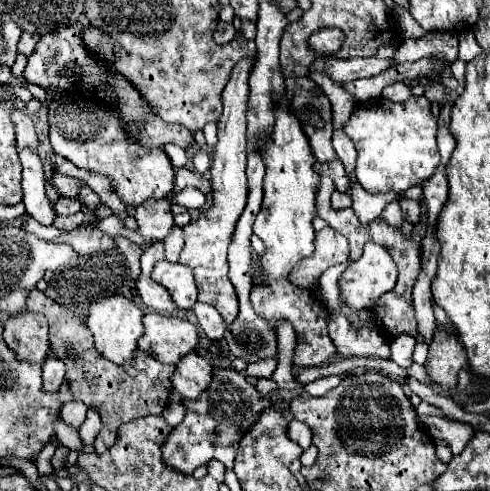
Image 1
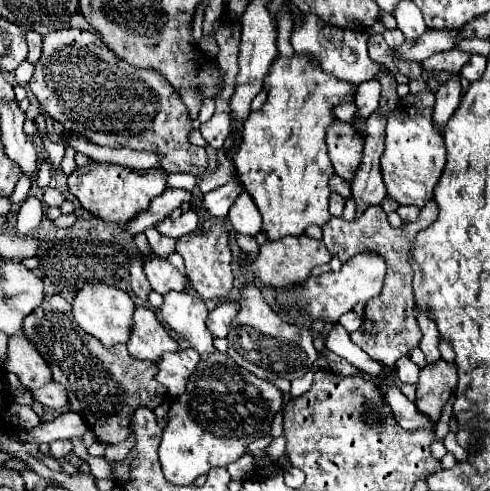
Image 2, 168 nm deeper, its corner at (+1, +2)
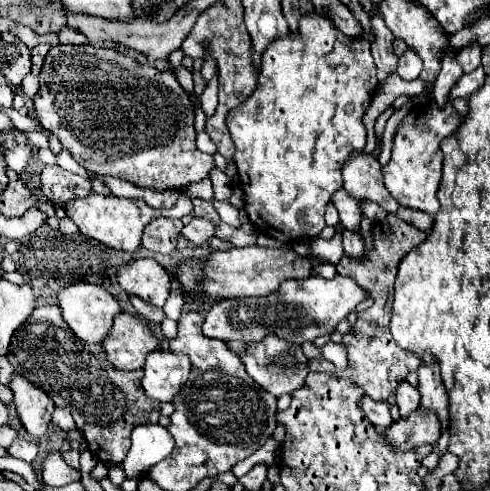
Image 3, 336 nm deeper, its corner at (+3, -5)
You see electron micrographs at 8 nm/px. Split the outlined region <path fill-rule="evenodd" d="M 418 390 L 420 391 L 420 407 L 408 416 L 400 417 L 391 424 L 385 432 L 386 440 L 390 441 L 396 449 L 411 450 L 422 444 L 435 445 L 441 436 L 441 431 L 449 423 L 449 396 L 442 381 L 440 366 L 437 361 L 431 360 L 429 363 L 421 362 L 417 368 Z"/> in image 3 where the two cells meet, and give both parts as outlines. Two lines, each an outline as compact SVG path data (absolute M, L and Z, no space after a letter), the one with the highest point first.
M437 361L421 362L417 368L418 390L421 409L431 410L438 415L443 430L449 423L449 396L442 381Z
M418 407L408 416L400 417L393 422L385 432L385 438L396 449L411 450L422 444L436 446L441 431L438 415L431 410Z

